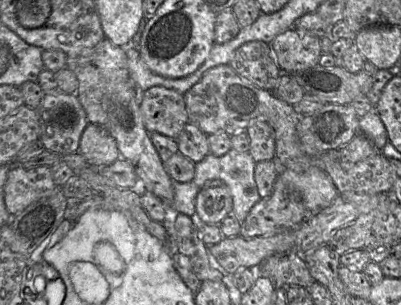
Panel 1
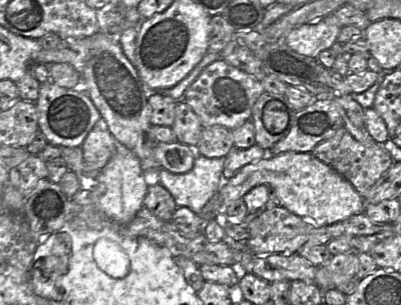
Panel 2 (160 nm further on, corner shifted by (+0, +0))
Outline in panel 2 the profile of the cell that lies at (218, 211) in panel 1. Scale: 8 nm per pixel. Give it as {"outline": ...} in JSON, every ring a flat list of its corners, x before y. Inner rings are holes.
{"outline":[[298,152,267,154,259,161,245,165,235,175,225,180,218,190,222,200,222,213,225,213,225,207,243,198,258,185,273,187,282,206,319,226,330,225,352,215,364,213,364,199,351,183,311,153]]}

